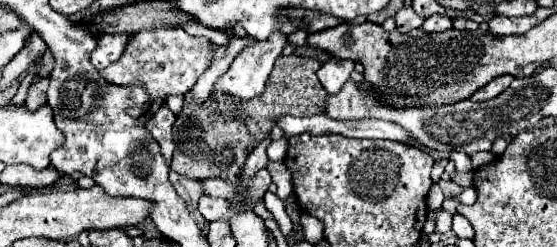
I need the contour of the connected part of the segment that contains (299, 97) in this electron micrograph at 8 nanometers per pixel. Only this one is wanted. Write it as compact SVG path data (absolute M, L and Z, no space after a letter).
M282 55L276 59L274 71L266 81L266 89L260 97L248 99L246 103L234 103L234 99L218 93L200 105L184 105L174 121L174 157L172 171L196 179L224 179L234 183L244 169L244 163L252 149L270 135L278 117L312 117L324 113L326 91L318 83L316 71L320 61L312 57Z

